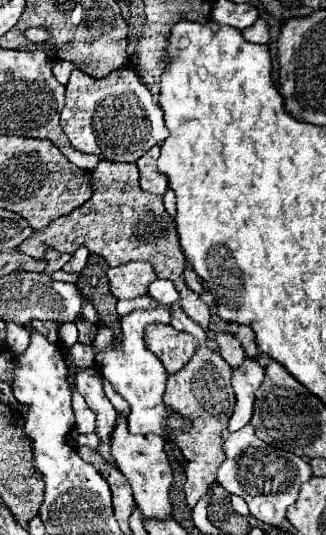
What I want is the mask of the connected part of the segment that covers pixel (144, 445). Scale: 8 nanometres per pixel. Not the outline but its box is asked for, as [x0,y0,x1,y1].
[111,417,173,519]

